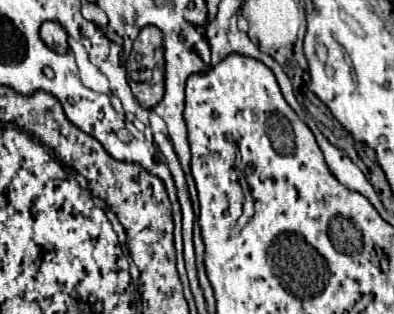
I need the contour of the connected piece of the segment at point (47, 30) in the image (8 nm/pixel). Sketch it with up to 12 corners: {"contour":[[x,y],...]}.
{"contour":[[44,21],[42,41],[56,53],[68,53],[68,33],[56,21]]}

